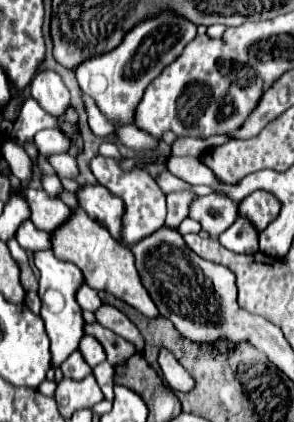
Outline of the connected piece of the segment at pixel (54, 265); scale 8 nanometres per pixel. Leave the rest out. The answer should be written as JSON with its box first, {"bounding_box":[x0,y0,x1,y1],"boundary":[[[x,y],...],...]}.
{"bounding_box":[33,251,83,381],"boundary":[[[33,251],[35,267],[39,269],[39,297],[41,297],[41,319],[45,321],[45,331],[51,341],[51,367],[47,371],[47,379],[55,381],[55,369],[77,349],[79,339],[83,337],[83,317],[81,307],[77,305],[75,293],[77,287],[83,283],[83,273],[77,269],[75,263],[61,261],[53,255],[53,251]]]}

